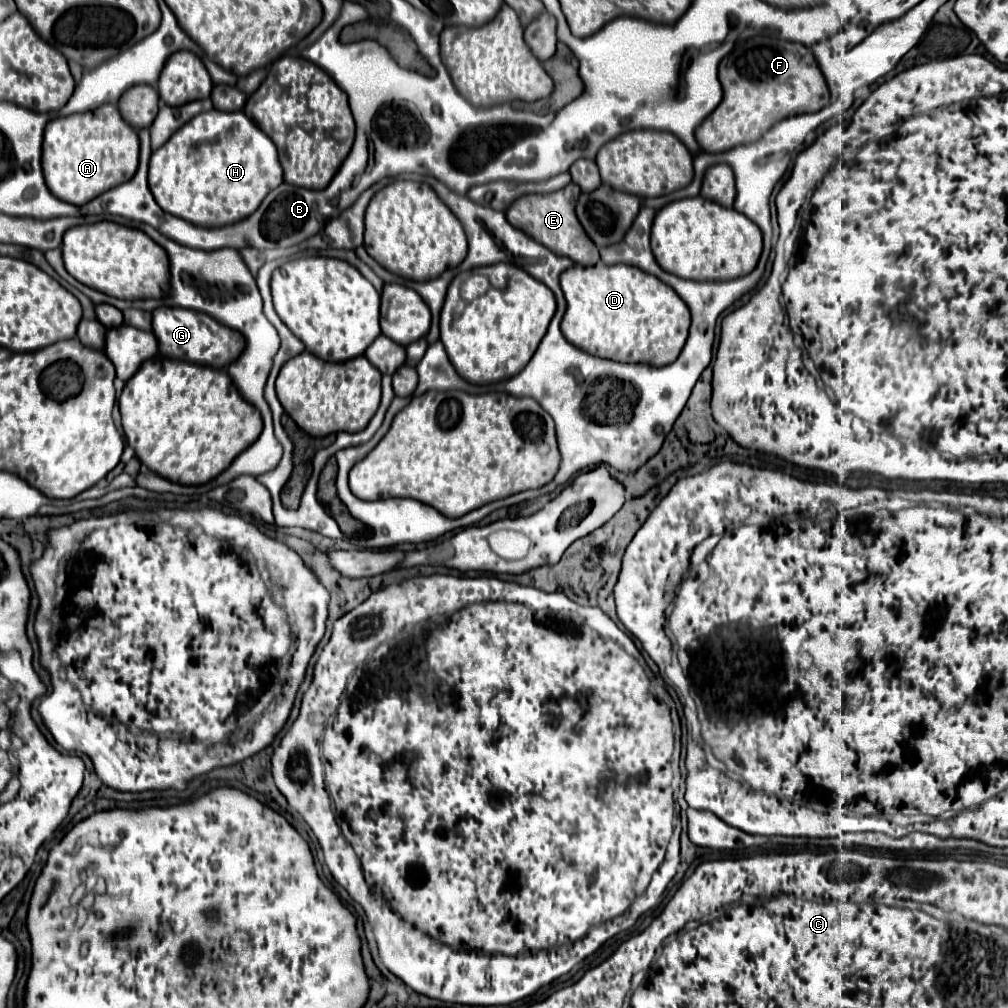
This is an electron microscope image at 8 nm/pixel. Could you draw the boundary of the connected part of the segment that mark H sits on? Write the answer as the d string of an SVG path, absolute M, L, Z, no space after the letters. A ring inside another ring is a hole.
M205 111L185 123L163 147L153 151L149 163L149 189L159 203L159 207L175 217L181 217L199 227L221 227L231 225L249 217L265 199L265 195L283 183L283 169L277 159L277 149L273 141L245 117L243 111L225 113L225 111ZM265 151L265 157L259 163L259 153Z

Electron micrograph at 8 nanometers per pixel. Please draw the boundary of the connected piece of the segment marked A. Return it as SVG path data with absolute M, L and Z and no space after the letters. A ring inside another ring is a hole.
M115 105L51 119L43 135L43 177L49 191L71 205L85 205L101 193L129 181L139 163L139 137L131 125L121 121Z

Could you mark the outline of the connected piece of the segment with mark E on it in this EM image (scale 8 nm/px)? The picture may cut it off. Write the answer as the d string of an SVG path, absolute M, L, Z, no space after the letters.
M569 183L567 187L563 187L561 191L555 191L555 193L523 195L517 201L513 201L513 205L505 211L507 221L515 229L519 229L525 235L529 235L531 239L535 239L537 243L551 249L555 255L565 255L583 267L597 265L599 251L593 245L593 241L587 237L587 233L583 231L581 223L575 217L575 201L577 201L579 193L581 193L581 189L575 183Z

